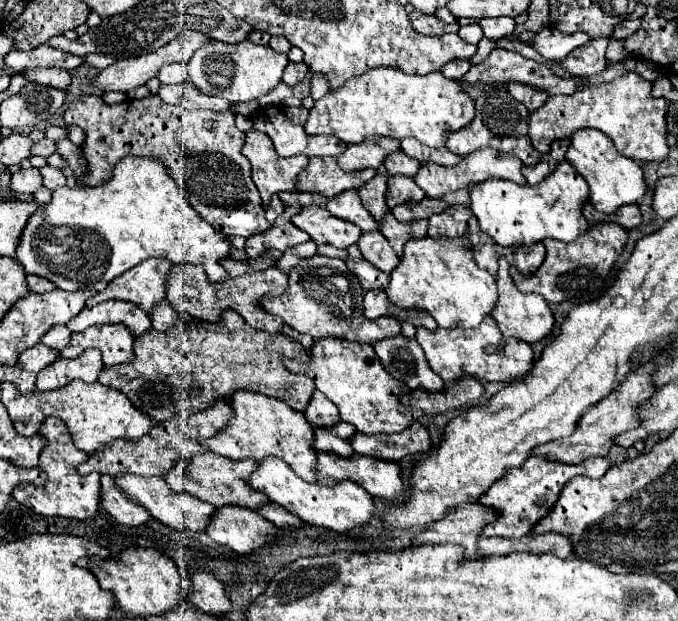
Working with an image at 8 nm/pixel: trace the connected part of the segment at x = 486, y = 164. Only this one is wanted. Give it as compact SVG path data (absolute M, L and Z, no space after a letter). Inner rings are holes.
M485 148L465 156L457 166L439 166L439 164L425 164L419 168L417 176L413 178L417 182L417 186L421 186L421 190L429 196L429 198L441 198L445 196L447 192L451 190L467 190L469 186L475 186L475 184L481 184L489 178L503 178L503 180L511 180L519 186L525 184L525 176L523 176L523 162L519 162L515 156L511 154L505 154L505 152L499 152L493 148Z

